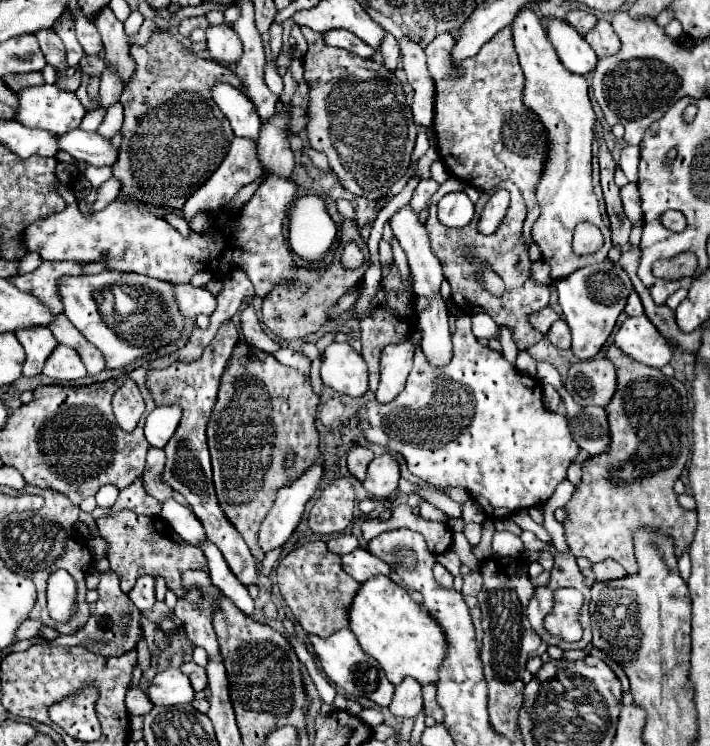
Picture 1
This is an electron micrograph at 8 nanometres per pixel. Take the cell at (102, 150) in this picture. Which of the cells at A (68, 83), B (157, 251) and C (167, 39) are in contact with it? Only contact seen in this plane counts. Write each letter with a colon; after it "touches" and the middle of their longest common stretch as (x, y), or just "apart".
A: apart
B: apart
C: touches (116, 158)

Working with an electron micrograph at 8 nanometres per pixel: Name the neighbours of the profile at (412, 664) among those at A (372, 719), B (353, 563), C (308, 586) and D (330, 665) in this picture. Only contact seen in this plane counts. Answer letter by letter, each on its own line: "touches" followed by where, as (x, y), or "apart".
A: apart
B: touches (373, 576)
C: touches (350, 604)
D: touches (370, 656)

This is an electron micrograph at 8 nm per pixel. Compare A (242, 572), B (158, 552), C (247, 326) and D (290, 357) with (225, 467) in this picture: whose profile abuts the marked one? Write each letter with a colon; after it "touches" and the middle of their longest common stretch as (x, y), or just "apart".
A: touches (211, 464)
B: apart
C: touches (264, 350)
D: touches (289, 366)

